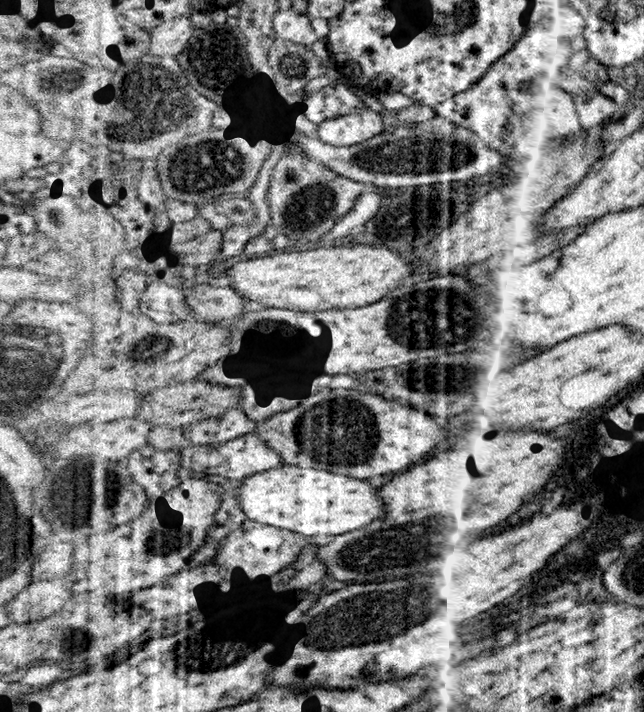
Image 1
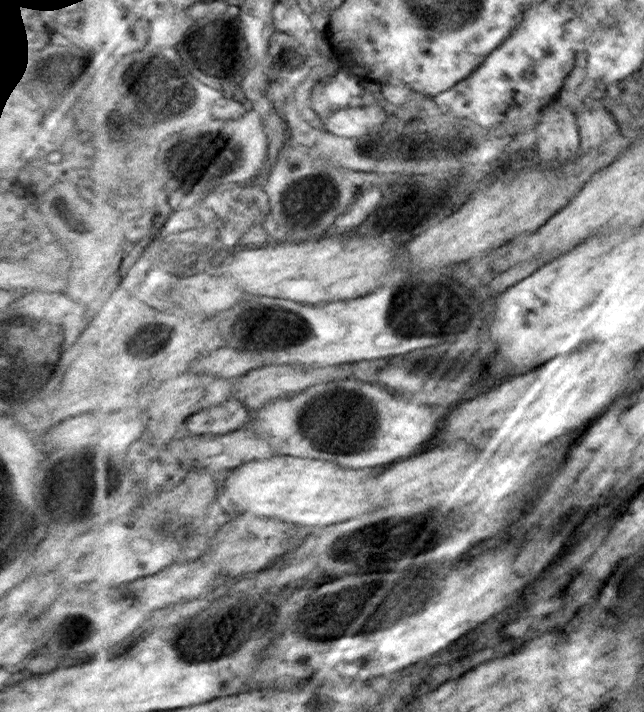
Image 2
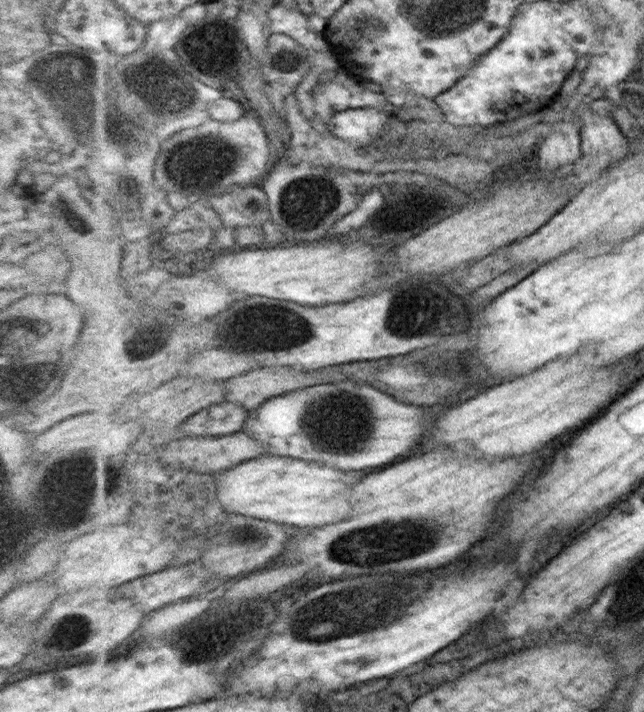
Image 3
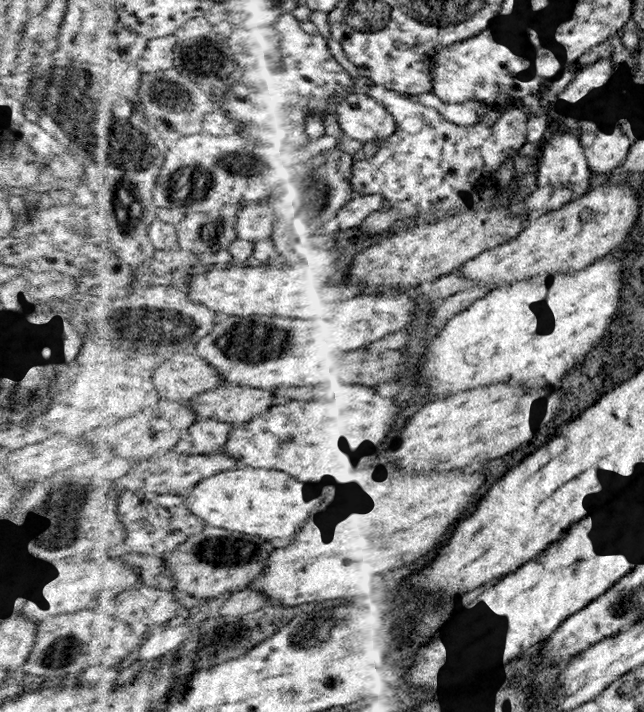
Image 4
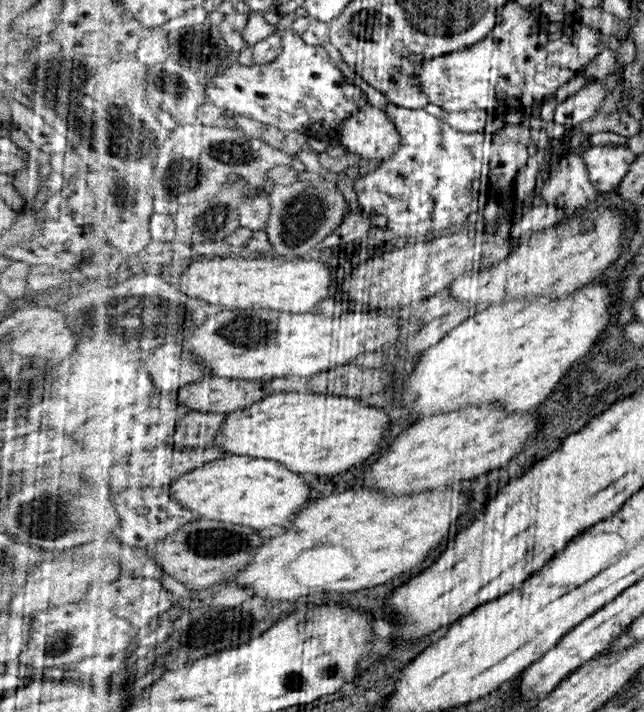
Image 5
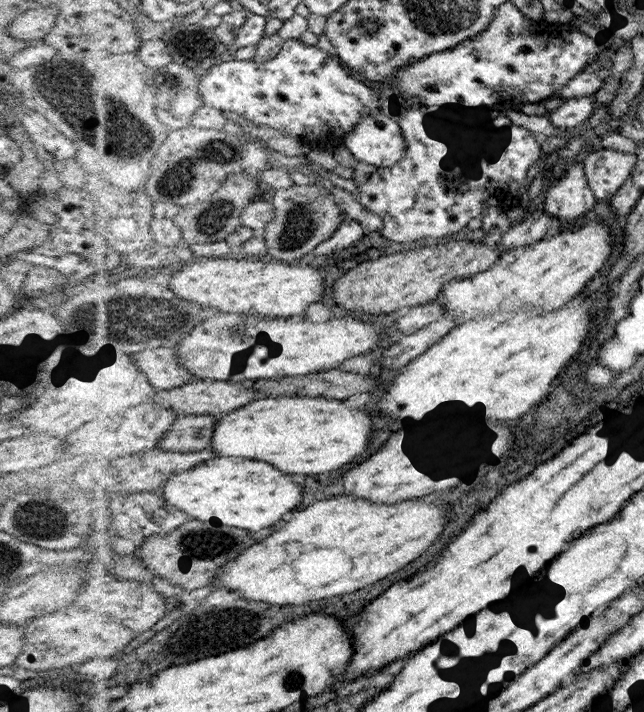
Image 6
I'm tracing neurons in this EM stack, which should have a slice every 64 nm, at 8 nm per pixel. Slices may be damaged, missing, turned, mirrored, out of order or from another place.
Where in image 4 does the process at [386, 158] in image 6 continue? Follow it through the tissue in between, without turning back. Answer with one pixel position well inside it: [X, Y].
[361, 118]

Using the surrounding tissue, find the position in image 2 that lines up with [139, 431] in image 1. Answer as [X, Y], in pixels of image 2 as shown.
[140, 420]

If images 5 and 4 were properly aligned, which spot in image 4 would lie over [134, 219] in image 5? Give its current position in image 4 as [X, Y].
[136, 230]

